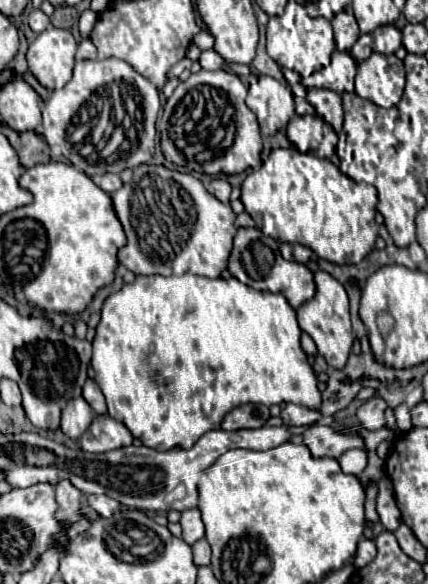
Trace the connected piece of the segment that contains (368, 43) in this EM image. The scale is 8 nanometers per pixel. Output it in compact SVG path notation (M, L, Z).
M362 35L356 41L356 45L350 49L350 53L352 53L352 57L356 57L358 63L364 61L364 59L368 59L372 55L372 37L370 35Z

